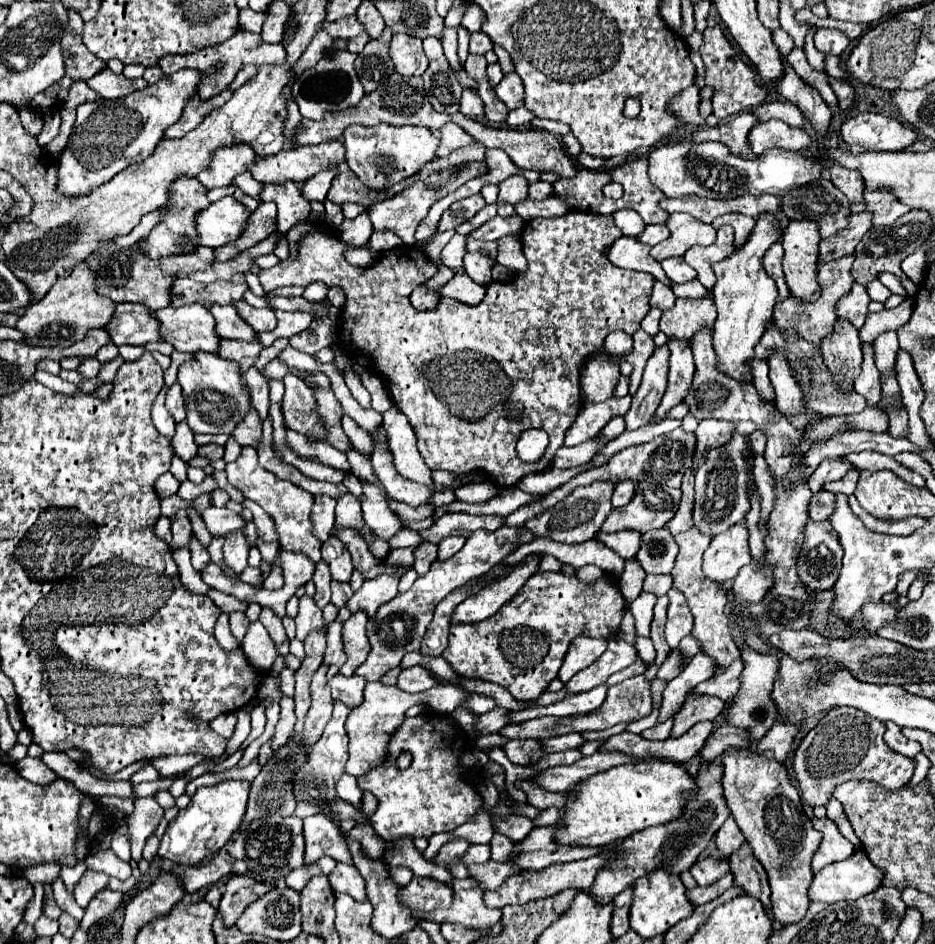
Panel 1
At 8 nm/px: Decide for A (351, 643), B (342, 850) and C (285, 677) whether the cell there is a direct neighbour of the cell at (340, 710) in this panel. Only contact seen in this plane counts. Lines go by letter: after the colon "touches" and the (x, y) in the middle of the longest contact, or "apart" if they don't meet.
A: apart
B: touches (316, 813)
C: apart

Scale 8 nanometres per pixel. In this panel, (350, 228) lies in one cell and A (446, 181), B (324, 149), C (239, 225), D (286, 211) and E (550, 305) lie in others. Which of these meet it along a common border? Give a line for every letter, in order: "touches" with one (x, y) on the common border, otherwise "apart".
A: touches (370, 221)
B: apart
C: apart
D: apart
E: touches (338, 239)

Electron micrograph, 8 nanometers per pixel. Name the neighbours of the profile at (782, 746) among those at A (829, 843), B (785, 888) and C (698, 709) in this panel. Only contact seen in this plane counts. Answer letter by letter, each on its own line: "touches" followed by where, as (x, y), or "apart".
A: apart
B: touches (757, 750)
C: apart

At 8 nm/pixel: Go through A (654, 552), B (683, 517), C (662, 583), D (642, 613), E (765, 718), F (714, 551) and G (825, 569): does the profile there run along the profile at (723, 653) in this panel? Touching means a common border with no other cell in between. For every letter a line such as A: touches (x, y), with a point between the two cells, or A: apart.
A: touches (676, 554)
B: touches (683, 531)
C: touches (671, 581)
D: apart
E: touches (739, 649)
F: touches (702, 568)
G: apart

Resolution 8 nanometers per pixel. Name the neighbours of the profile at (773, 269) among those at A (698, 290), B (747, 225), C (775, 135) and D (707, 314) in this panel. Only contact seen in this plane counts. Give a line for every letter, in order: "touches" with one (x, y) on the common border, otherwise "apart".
A: apart
B: apart
C: apart
D: apart

